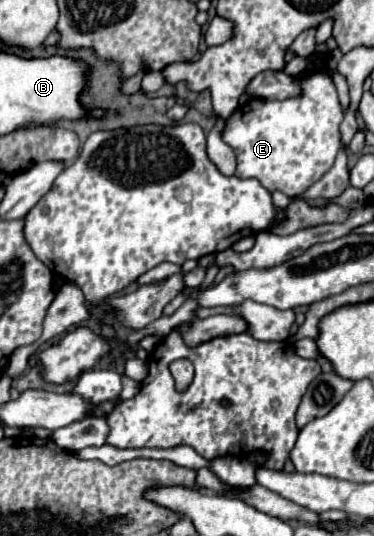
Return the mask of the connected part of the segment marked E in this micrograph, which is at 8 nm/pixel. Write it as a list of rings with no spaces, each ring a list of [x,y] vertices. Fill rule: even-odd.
[[[330,53],[318,55],[320,65],[298,77],[298,81],[304,81],[302,95],[282,101],[250,99],[228,117],[222,137],[236,153],[236,177],[252,177],[268,191],[282,191],[288,197],[298,197],[330,171],[342,147],[340,123],[344,119],[344,109],[328,73],[328,57]]]

